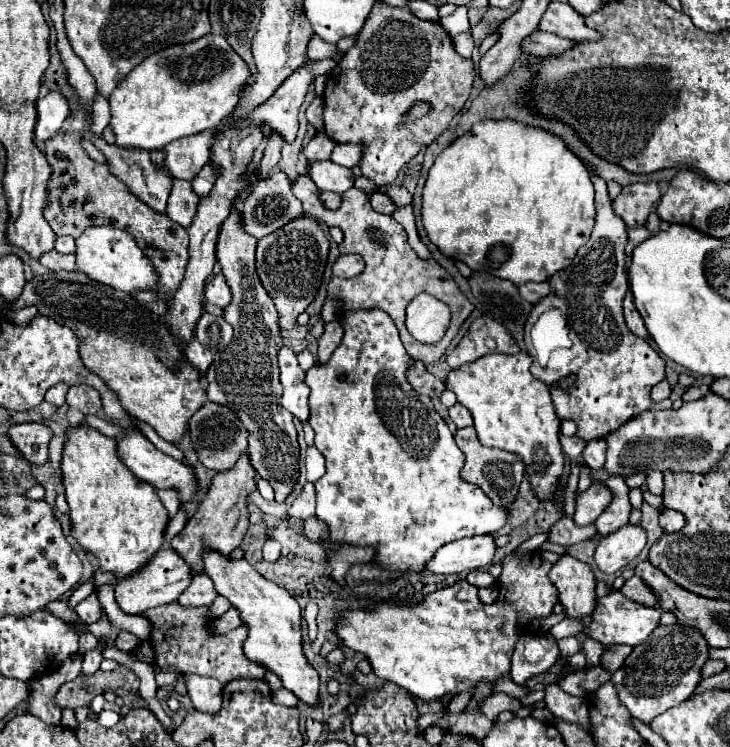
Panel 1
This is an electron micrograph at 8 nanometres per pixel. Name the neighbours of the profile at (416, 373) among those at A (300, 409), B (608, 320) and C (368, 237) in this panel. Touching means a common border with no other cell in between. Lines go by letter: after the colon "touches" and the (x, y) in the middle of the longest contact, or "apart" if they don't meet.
A: apart
B: apart
C: touches (419, 360)

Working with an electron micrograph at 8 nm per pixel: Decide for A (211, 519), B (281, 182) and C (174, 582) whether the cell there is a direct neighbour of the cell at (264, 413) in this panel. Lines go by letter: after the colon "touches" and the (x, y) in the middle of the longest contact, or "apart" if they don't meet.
A: touches (251, 464)
B: touches (241, 213)
C: apart

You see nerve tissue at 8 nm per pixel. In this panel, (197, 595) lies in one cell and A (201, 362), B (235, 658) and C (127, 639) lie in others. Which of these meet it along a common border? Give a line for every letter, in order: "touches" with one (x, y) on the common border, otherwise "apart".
A: apart
B: touches (190, 606)
C: apart

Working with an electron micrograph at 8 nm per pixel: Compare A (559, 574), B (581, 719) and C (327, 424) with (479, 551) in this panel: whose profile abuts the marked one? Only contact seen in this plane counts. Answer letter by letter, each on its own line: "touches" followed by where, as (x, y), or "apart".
A: apart
B: apart
C: touches (456, 540)

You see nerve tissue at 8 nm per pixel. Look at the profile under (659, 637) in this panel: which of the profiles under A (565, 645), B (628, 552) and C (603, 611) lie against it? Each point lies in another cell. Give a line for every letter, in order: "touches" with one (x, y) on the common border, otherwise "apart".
A: apart
B: apart
C: touches (647, 638)

